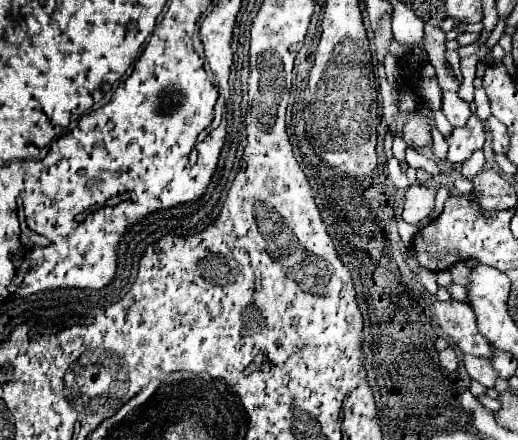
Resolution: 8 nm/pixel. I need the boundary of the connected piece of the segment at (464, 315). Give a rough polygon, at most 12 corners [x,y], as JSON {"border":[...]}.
{"border":[[435,302],[435,320],[459,352],[493,354],[465,302]]}

